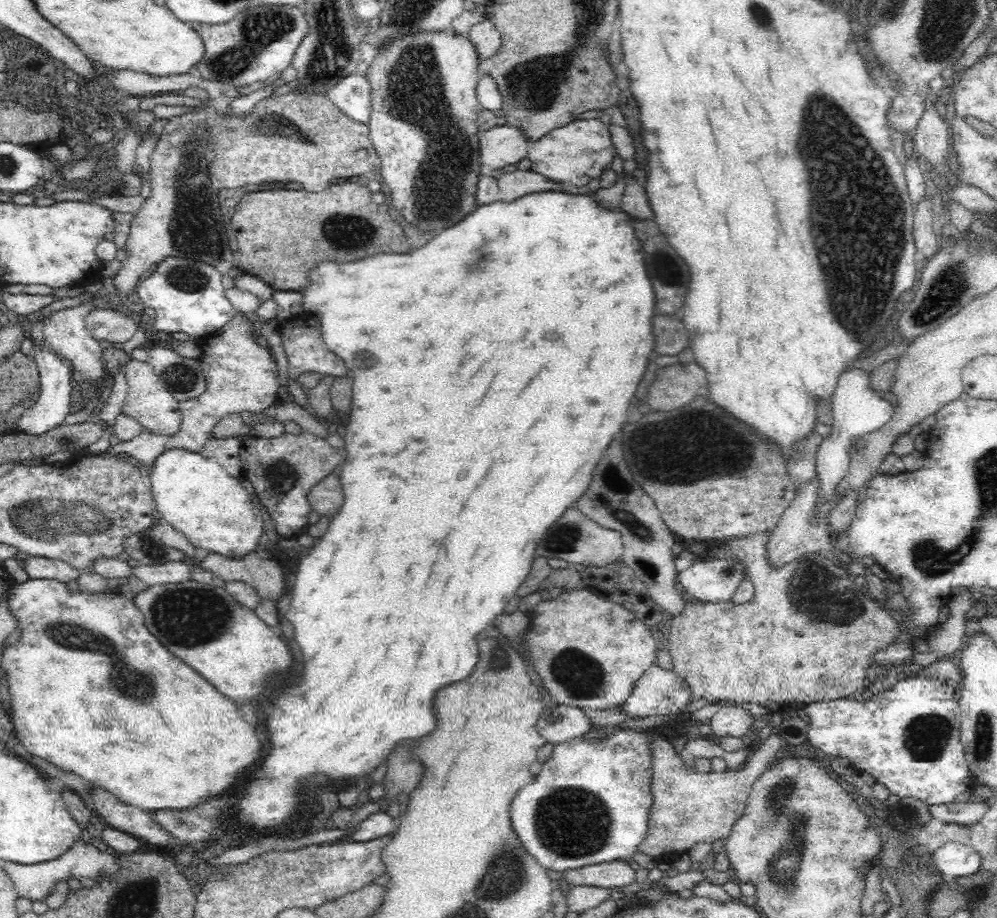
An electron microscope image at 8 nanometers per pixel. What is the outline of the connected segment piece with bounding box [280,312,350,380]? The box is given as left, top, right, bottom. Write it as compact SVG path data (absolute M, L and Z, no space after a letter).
M303 312L280 322L280 333L282 333L282 347L288 361L287 371L292 380L297 380L297 376L303 372L318 372L322 376L334 375L335 377L350 374L345 362L323 343L319 322L313 315Z

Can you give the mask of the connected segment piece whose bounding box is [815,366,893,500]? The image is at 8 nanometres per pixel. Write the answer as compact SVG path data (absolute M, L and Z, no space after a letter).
M850 366L838 377L834 392L831 394L833 414L830 434L823 438L816 452L816 474L822 481L821 500L826 500L834 492L835 484L843 477L849 465L848 447L854 436L860 436L880 428L893 413L892 402L886 395L881 395L869 386L869 375L864 370Z

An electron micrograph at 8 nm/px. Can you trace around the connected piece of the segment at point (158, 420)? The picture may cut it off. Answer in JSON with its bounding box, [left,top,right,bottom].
[121,359,182,436]

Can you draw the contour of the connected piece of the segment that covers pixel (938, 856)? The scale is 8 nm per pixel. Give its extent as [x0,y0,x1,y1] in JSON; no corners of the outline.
[932,843,981,878]

